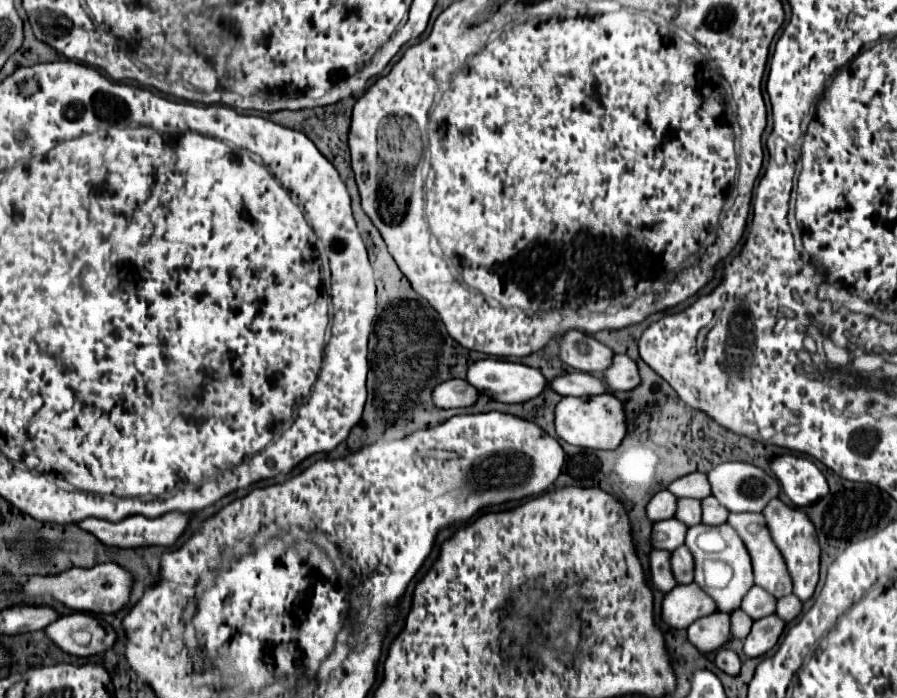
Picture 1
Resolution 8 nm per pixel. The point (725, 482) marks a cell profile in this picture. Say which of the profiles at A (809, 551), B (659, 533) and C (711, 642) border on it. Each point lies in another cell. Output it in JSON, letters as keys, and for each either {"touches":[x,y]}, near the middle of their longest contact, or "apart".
{"A":{"touches":[768,502]},"B":"apart","C":"apart"}

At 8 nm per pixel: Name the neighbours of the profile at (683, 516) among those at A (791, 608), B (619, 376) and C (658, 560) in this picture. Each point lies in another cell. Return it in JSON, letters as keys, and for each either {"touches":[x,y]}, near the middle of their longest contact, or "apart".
{"A":"apart","B":"apart","C":"apart"}

